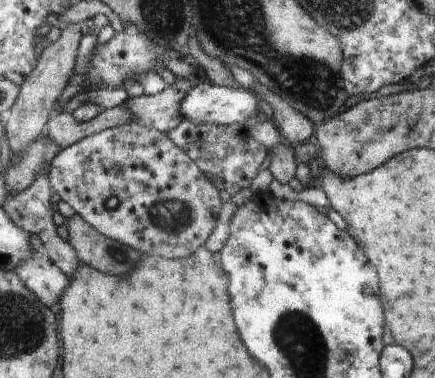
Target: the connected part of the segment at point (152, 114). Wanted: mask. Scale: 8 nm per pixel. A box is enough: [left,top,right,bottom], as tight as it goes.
[126,78,197,132]

